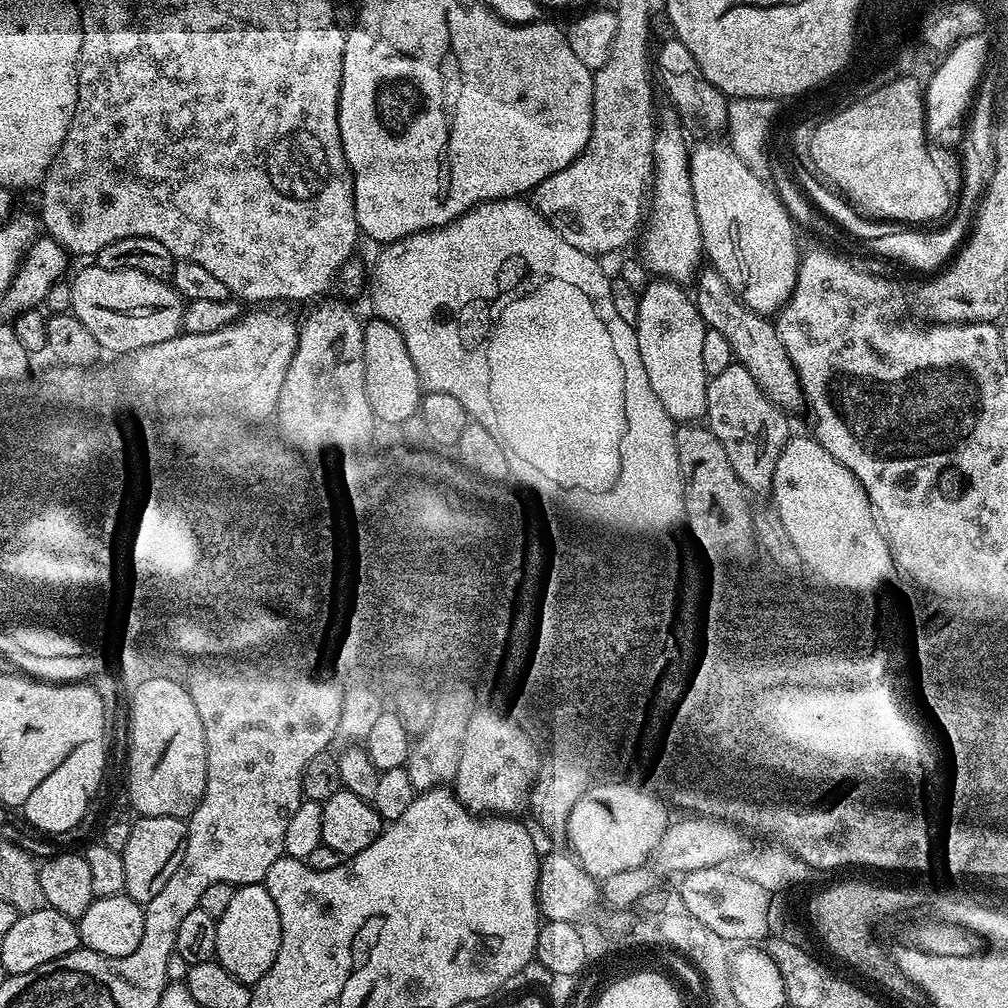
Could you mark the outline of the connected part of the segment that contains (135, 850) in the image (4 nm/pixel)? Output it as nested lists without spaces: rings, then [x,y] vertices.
[[[140,816],[137,821],[132,824],[130,838],[126,838],[122,853],[126,862],[124,892],[134,902],[146,906],[162,891],[162,886],[166,886],[174,870],[178,870],[186,850],[188,826],[179,816]]]

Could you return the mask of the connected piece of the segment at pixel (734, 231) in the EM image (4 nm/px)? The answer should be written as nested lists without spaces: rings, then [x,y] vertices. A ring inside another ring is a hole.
[[[727,143],[700,144],[691,149],[689,174],[692,176],[694,202],[701,226],[703,251],[711,267],[728,283],[730,290],[752,312],[768,318],[780,311],[796,285],[801,249],[796,249],[797,225],[789,216],[771,183],[754,177]]]

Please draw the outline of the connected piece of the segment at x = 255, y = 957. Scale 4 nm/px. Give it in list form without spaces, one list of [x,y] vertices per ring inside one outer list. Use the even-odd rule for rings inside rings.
[[[263,883],[245,884],[236,888],[234,898],[230,898],[230,906],[226,906],[226,914],[218,917],[218,946],[215,959],[234,978],[242,983],[255,986],[257,982],[274,966],[274,958],[278,958],[278,946],[282,942],[282,926],[278,906],[274,906],[274,898],[270,898]]]

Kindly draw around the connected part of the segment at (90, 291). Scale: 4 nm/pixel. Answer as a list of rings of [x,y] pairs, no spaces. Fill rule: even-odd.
[[[89,266],[70,280],[72,286],[71,315],[77,316],[94,334],[105,353],[125,354],[165,342],[182,332],[186,301],[171,283],[155,280],[138,270],[106,270]]]

